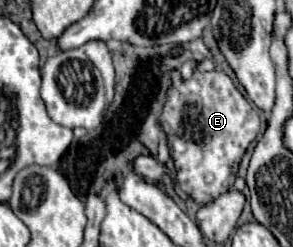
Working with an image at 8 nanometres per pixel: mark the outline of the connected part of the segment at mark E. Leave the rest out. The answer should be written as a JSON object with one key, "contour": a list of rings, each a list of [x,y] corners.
{"contour":[[[173,69],[159,125],[165,131],[177,169],[177,185],[197,205],[207,205],[233,189],[233,169],[243,159],[247,145],[257,137],[261,119],[259,109],[239,93],[233,79],[223,71],[197,71],[187,81],[179,69]]]}

